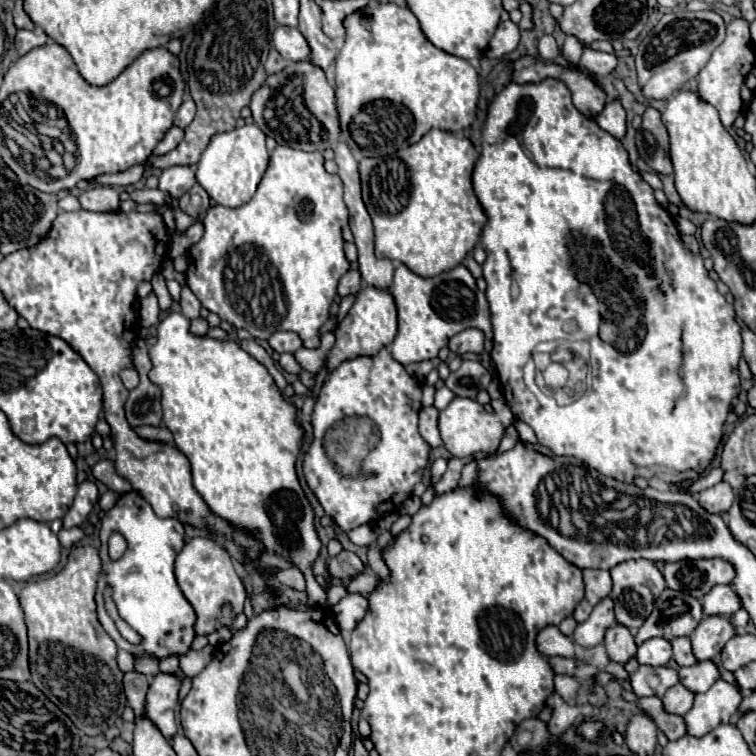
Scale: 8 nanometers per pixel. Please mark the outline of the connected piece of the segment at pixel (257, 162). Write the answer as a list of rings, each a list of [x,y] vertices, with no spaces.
[[[244,124],[230,132],[214,134],[196,164],[196,180],[210,194],[216,204],[238,208],[254,196],[264,172],[268,168],[266,134],[256,124]]]

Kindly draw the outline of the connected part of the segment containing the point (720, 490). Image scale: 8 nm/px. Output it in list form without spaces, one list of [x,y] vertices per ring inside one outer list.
[[[720,482],[712,488],[706,488],[698,494],[700,506],[710,514],[726,514],[732,506],[732,500],[734,500],[732,488],[726,482]]]

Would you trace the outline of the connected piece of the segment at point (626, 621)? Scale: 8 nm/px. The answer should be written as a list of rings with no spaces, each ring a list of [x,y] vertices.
[[[630,560],[630,562],[620,562],[610,570],[612,576],[612,592],[610,598],[614,600],[614,610],[616,610],[616,620],[624,626],[628,626],[632,632],[636,632],[636,624],[644,624],[644,620],[650,616],[654,608],[654,600],[658,594],[666,588],[662,572],[656,568],[654,562],[650,560]]]

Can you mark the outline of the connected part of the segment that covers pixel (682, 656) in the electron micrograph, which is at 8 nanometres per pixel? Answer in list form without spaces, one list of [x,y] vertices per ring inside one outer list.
[[[678,636],[670,644],[672,644],[672,654],[674,654],[672,658],[676,660],[678,666],[692,666],[696,662],[696,658],[692,654],[692,648],[690,648],[690,638]]]

